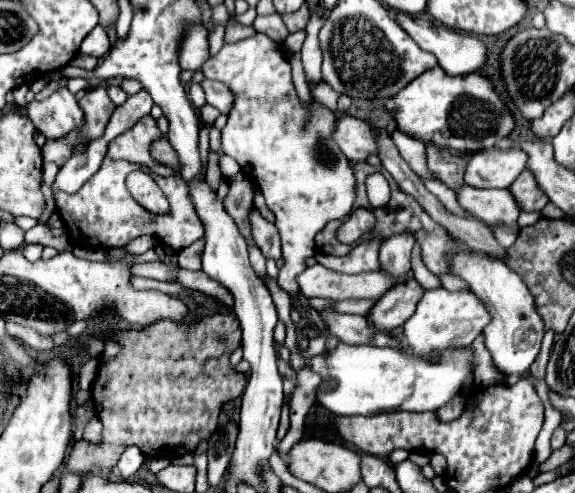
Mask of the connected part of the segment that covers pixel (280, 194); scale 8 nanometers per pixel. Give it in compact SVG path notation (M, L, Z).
M258 33L252 39L224 45L216 57L210 57L202 65L202 71L206 79L216 79L228 85L236 97L234 107L228 115L228 123L222 129L222 151L242 163L240 167L244 171L256 175L256 179L260 177L260 181L256 183L264 193L268 209L276 215L276 227L282 239L282 255L286 259L284 267L278 273L278 285L294 297L298 293L294 277L296 273L304 271L304 261L316 253L314 235L328 221L346 217L354 203L354 173L348 165L348 159L340 155L340 149L336 149L336 143L332 141L332 121L336 117L330 109L312 101L310 121L306 123L306 109L300 105L296 89L292 85L290 63L282 55L282 51L278 51L274 41L264 33Z

